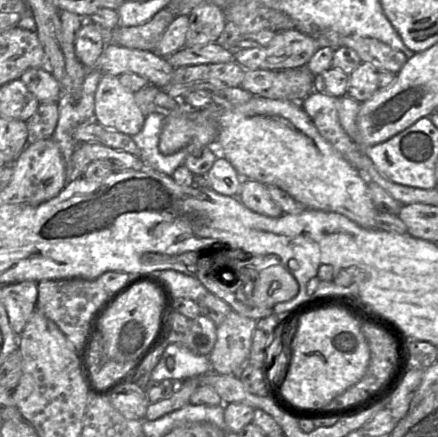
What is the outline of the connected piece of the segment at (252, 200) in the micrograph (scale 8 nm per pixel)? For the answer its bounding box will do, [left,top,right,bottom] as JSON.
[238,179,284,218]

